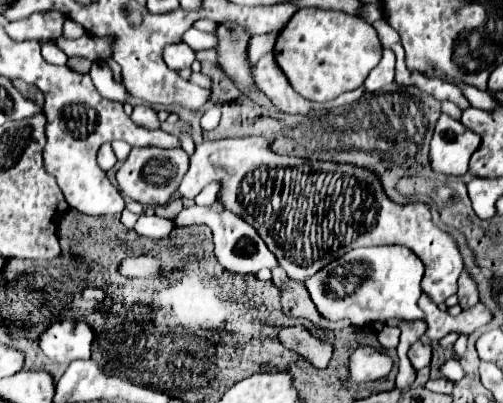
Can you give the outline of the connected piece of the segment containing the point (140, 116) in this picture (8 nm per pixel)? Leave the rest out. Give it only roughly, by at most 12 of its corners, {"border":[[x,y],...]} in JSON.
{"border":[[135,106],[131,120],[147,124],[147,128],[161,126],[155,110],[149,106]]}

